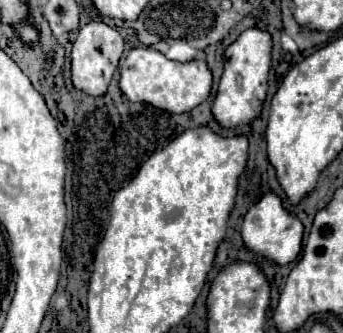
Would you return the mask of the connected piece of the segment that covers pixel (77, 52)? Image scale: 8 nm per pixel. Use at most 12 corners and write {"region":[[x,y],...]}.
{"region":[[105,22],[79,30],[75,88],[103,96],[125,42]]}

